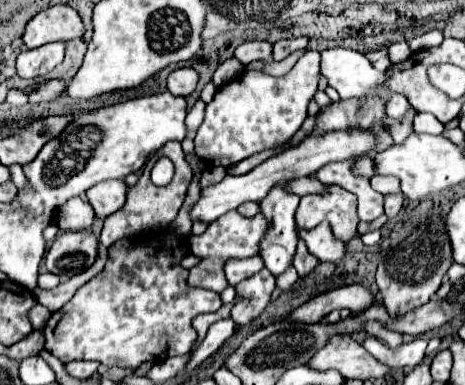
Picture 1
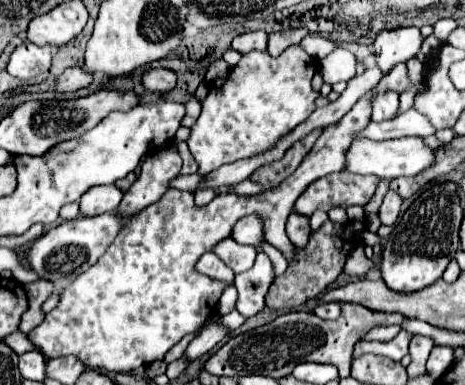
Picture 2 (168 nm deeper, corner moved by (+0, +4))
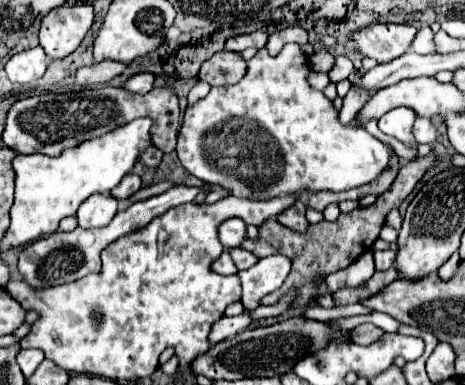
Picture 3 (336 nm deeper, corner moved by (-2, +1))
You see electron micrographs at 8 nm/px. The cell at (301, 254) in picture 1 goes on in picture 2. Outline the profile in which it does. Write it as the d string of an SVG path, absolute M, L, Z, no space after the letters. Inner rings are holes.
M291 213L287 219L287 237L297 249L303 249L309 241L309 219L297 213Z

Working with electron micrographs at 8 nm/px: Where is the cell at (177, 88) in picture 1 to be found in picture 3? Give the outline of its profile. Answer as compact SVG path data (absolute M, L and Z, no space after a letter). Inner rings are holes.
M139 72L139 74L133 74L133 76L123 84L123 88L129 90L129 92L147 94L147 92L153 88L153 80L155 80L153 74L149 74L149 72Z

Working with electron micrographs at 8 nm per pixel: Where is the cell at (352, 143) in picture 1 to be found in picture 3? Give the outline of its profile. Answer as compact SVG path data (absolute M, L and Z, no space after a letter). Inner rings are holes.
M417 118L413 132L415 132L415 138L419 144L433 144L441 134L439 128L427 118Z

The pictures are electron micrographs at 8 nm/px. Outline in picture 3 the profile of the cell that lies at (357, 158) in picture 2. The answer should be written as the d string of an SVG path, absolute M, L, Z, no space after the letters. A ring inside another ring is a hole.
M287 44L277 56L269 56L267 48L261 48L247 62L247 74L241 82L235 86L211 88L203 100L189 104L177 142L177 154L187 174L207 184L217 184L237 198L249 200L269 200L283 194L321 190L343 192L377 178L389 166L391 152L387 144L379 142L363 128L341 124L333 102L307 84L307 74L309 64L299 44Z

